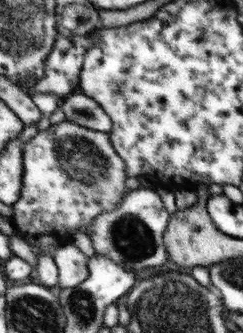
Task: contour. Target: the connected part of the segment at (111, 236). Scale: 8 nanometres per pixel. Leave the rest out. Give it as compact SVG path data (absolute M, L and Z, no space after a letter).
M140 186L128 191L115 210L103 212L89 228L87 235L95 249L95 255L103 255L133 273L135 278L143 276L146 268L163 266L167 262L165 252L165 226L169 220L169 212L165 210L159 194L153 189Z

